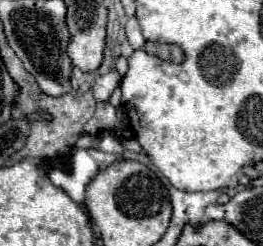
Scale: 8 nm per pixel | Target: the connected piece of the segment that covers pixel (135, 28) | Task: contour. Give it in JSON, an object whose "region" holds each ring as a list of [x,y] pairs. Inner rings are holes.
{"region":[[[129,17],[129,19],[127,19],[125,31],[127,31],[127,39],[129,39],[129,43],[133,45],[133,49],[143,49],[145,39],[143,39],[143,35],[141,35],[141,29],[139,29],[139,23],[137,23],[135,17]]]}

